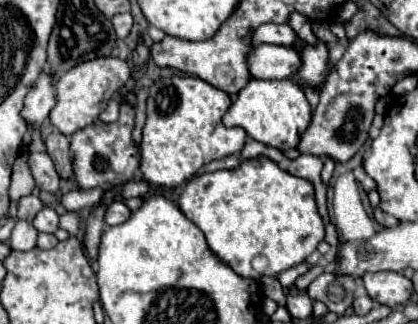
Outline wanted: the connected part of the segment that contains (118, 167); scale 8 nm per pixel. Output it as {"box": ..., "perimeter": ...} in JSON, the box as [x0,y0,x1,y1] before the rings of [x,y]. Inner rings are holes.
{"box":[70,105,140,189],"perimeter":[[[120,105],[120,117],[116,123],[94,121],[72,135],[70,151],[74,155],[74,181],[80,189],[110,189],[134,177],[140,159],[138,149],[132,145],[132,129],[134,109],[130,105]]]}

